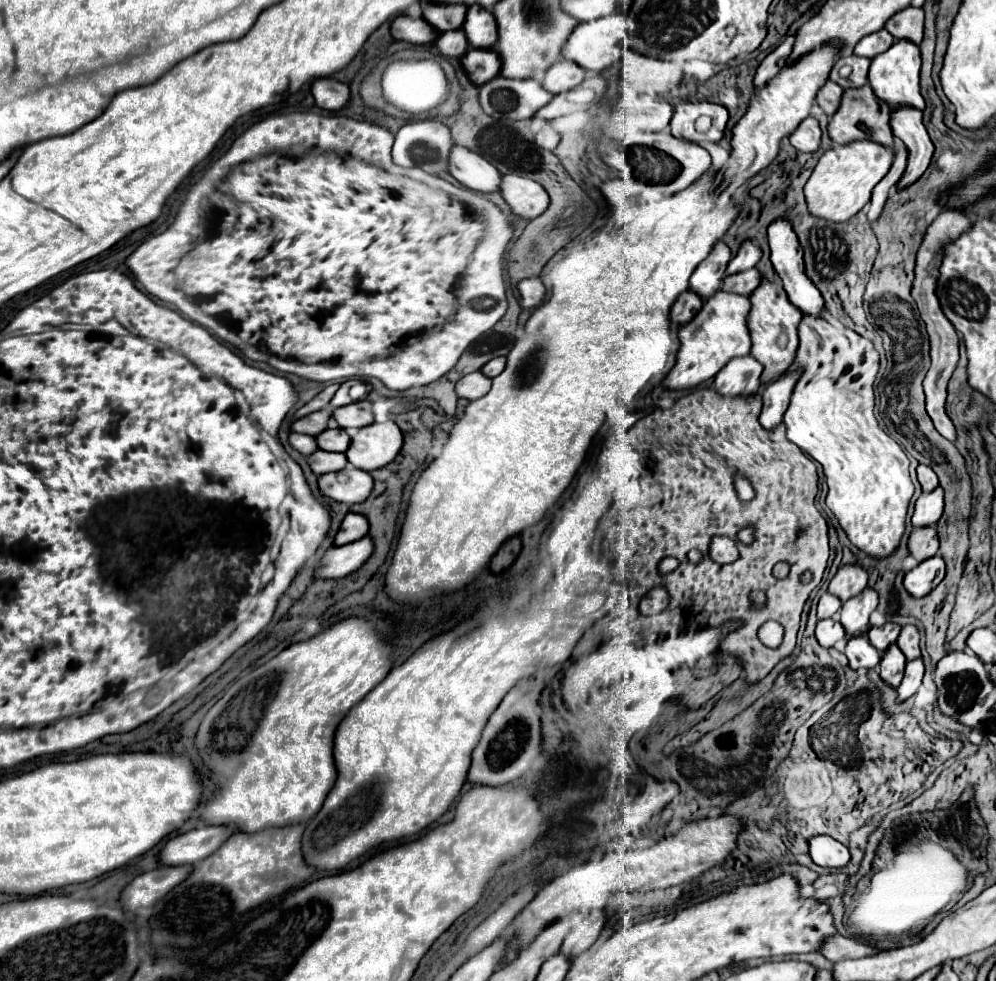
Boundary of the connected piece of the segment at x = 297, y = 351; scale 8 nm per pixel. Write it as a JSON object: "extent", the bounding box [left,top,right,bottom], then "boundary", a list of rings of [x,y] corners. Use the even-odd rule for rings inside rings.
{"extent":[126,108,519,391],"boundary":[[[315,108],[304,111],[304,112],[292,112],[292,113],[284,113],[284,114],[271,114],[266,118],[262,119],[262,121],[258,121],[258,123],[254,123],[252,127],[248,127],[240,137],[236,137],[234,139],[234,143],[232,143],[232,147],[220,157],[220,159],[216,159],[206,171],[204,171],[204,175],[192,185],[192,189],[188,191],[188,197],[186,197],[186,201],[180,205],[180,209],[178,209],[178,215],[174,217],[174,221],[172,221],[172,225],[164,231],[164,233],[160,233],[160,235],[152,235],[152,237],[148,237],[146,241],[142,241],[138,247],[136,247],[136,251],[126,259],[126,267],[128,267],[129,271],[140,281],[140,285],[144,288],[147,293],[150,293],[152,297],[156,297],[156,299],[160,299],[160,301],[164,301],[164,303],[170,303],[170,305],[174,305],[178,311],[182,311],[190,321],[194,321],[194,323],[198,323],[200,327],[204,327],[204,329],[208,329],[208,331],[212,331],[218,339],[224,339],[224,341],[228,341],[228,343],[232,343],[232,345],[236,345],[248,359],[252,359],[255,362],[264,362],[268,363],[270,367],[274,367],[275,370],[287,373],[298,375],[298,377],[304,377],[304,379],[310,379],[310,381],[317,382],[328,382],[328,381],[336,381],[342,379],[350,379],[350,378],[367,378],[367,377],[376,377],[376,379],[380,379],[388,389],[394,389],[394,391],[406,391],[406,389],[412,389],[412,387],[422,387],[422,385],[428,385],[428,383],[434,383],[436,379],[440,379],[442,375],[446,375],[456,363],[458,363],[458,359],[460,359],[460,355],[464,353],[464,349],[476,339],[476,337],[480,337],[484,331],[488,331],[488,329],[492,329],[500,319],[502,319],[502,315],[506,313],[506,309],[508,309],[508,301],[506,301],[506,281],[509,278],[509,270],[508,265],[516,265],[516,261],[514,261],[510,256],[516,256],[516,245],[519,241],[519,238],[514,241],[514,227],[512,227],[512,223],[510,223],[510,219],[512,219],[512,212],[510,207],[502,197],[502,193],[500,191],[498,193],[492,194],[492,196],[479,193],[476,191],[470,191],[470,189],[460,186],[454,185],[446,179],[442,179],[442,177],[436,177],[436,175],[430,175],[430,173],[426,173],[426,171],[422,171],[422,169],[404,169],[404,167],[398,167],[398,165],[394,165],[392,161],[390,161],[390,131],[388,129],[384,129],[384,127],[380,127],[380,125],[376,125],[376,123],[370,123],[370,121],[356,121],[356,119],[352,119],[352,117],[342,117],[342,115],[337,115],[335,113],[324,113],[320,110],[316,110]],[[290,147],[318,147],[318,149],[302,149],[302,155],[290,155],[290,151],[282,151],[282,149],[290,149]],[[338,151],[348,151],[348,153],[352,153],[352,155],[346,155],[346,157],[340,157],[340,155],[336,155]],[[222,183],[222,191],[218,191],[220,193],[220,199],[218,199],[218,209],[222,211],[222,222],[218,223],[218,229],[216,229],[216,233],[214,235],[210,235],[206,241],[202,241],[202,243],[198,243],[202,237],[204,237],[204,233],[206,233],[206,215],[204,215],[204,205],[206,205],[206,197],[212,193],[212,191],[216,191],[216,187]],[[492,198],[500,198],[500,209],[499,205],[496,204],[494,199]],[[214,317],[226,317],[228,319],[228,329],[222,325],[222,323],[218,323]],[[442,323],[446,323],[442,329],[438,329],[438,331],[434,331],[434,333],[428,333],[428,335],[424,335],[418,343],[414,343],[414,345],[406,345],[406,347],[400,347],[400,349],[396,349],[396,353],[392,353],[390,357],[386,357],[388,355],[388,351],[390,351],[390,347],[392,345],[400,345],[400,343],[404,343],[404,339],[406,339],[406,335],[416,335],[416,333],[422,333],[422,331],[430,331],[430,329],[434,329],[434,327],[440,327]]]}

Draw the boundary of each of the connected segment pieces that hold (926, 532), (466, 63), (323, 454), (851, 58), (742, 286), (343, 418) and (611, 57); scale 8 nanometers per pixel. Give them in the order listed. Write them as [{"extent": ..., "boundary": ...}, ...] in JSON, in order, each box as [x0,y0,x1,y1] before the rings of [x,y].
[{"extent":[908,527,938,561],"boundary":[[[918,527],[918,529],[912,529],[910,539],[908,539],[908,551],[918,561],[934,557],[938,553],[936,527]]]},{"extent":[460,49,500,85],"boundary":[[[468,49],[460,61],[474,85],[482,85],[500,73],[500,59],[492,49]]]},{"extent":[308,451,348,475],"boundary":[[[314,451],[314,455],[308,455],[308,465],[314,475],[324,475],[330,471],[340,471],[348,465],[344,453],[330,453],[330,451]]]},{"extent":[828,55,870,89],"boundary":[[[846,55],[834,63],[828,79],[838,83],[842,89],[862,87],[868,83],[868,67],[870,59],[858,55]]]},{"extent":[724,269,762,295],"boundary":[[[750,269],[750,271],[742,271],[738,275],[726,275],[724,277],[724,291],[730,293],[738,293],[738,295],[750,295],[750,291],[754,291],[754,287],[758,287],[762,281],[762,275],[758,269]]]},{"extent":[332,399,374,429],"boundary":[[[364,399],[364,401],[358,401],[358,403],[350,403],[346,407],[338,407],[338,409],[332,411],[332,419],[340,429],[366,427],[374,421],[372,403]]]},{"extent":[562,13,624,71],"boundary":[[[622,13],[578,23],[562,47],[562,55],[586,71],[602,71],[624,55]]]}]

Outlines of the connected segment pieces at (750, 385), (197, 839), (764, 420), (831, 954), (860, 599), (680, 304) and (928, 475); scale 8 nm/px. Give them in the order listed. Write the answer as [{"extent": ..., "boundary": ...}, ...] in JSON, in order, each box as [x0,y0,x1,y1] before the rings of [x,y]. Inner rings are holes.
[{"extent":[714,357,762,397],"boundary":[[[748,357],[732,359],[716,377],[714,377],[714,389],[720,395],[728,397],[748,397],[756,395],[760,389],[760,375],[762,365]]]},{"extent":[160,827,230,867],"boundary":[[[198,827],[170,837],[160,851],[160,865],[180,867],[198,863],[212,855],[230,835],[230,827]]]},{"extent":[760,373,798,431],"boundary":[[[790,373],[784,379],[770,383],[762,393],[762,411],[760,411],[760,423],[766,431],[778,427],[782,423],[782,415],[790,403],[790,393],[794,389],[794,383],[798,379],[798,373]]]},{"extent":[822,935,880,963],"boundary":[[[834,935],[834,939],[826,939],[826,943],[822,943],[822,955],[836,963],[836,961],[842,961],[842,959],[860,959],[860,957],[866,957],[866,955],[874,955],[878,953],[880,949],[876,947],[870,947],[870,945],[864,945],[852,937],[842,937],[842,935]]]},{"extent":[840,587,878,635],"boundary":[[[872,587],[860,591],[854,599],[848,599],[840,609],[840,623],[848,635],[858,633],[868,625],[870,613],[878,607],[878,593]]]},{"extent":[670,291,702,325],"boundary":[[[684,291],[682,295],[678,295],[674,307],[670,309],[670,319],[678,325],[684,325],[690,323],[690,319],[694,319],[694,315],[700,309],[702,309],[702,299],[692,291]]]},{"extent":[916,465,938,491],"boundary":[[[918,465],[916,467],[916,475],[918,475],[918,481],[922,485],[922,491],[934,491],[938,487],[938,479],[936,479],[936,473],[926,467],[926,465]]]}]

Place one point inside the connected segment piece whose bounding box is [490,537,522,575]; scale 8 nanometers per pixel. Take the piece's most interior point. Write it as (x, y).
(509, 551)

